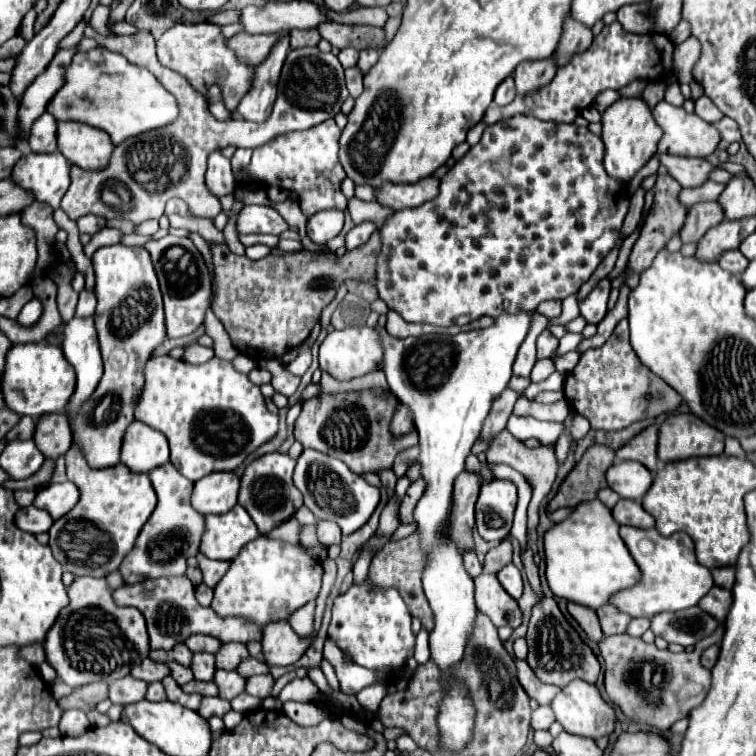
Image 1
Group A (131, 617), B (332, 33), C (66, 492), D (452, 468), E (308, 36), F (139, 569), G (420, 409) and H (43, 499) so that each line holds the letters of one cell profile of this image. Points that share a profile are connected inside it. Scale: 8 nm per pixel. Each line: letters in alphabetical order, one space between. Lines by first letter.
A
B
C H
D G
E
F

